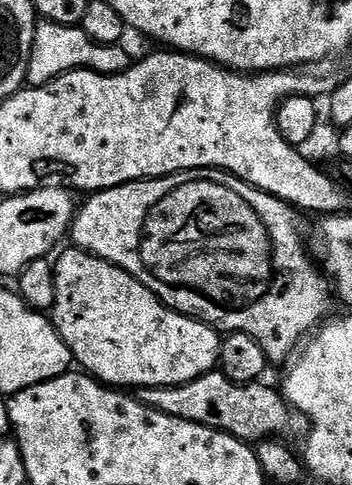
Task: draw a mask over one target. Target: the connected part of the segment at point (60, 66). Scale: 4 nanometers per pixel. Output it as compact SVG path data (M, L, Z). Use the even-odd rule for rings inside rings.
M49 20L37 23L32 53L28 59L27 83L33 88L49 84L64 72L74 72L77 68L86 68L90 72L100 72L104 76L113 76L125 72L130 63L128 52L120 44L99 44L86 35L83 27L62 26Z

